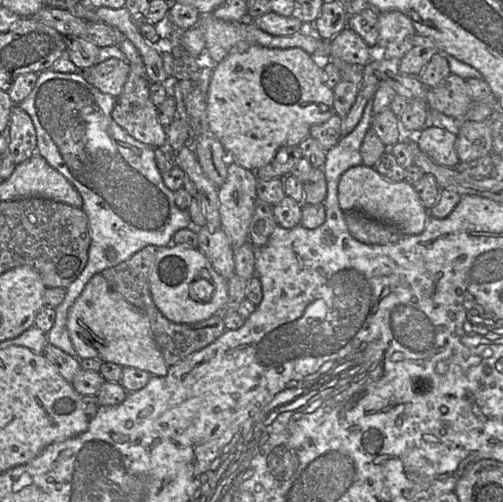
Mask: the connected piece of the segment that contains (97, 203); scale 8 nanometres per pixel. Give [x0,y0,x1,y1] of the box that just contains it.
[18,69,193,306]

